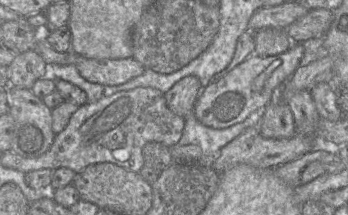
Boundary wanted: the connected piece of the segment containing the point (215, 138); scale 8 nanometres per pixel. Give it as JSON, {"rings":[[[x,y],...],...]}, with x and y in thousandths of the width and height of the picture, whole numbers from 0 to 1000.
{"rings":[[[739,512],[693,572],[652,595],[615,600],[575,572],[552,521],[532,544],[526,619],[509,670],[514,679],[569,674],[586,726],[615,726],[704,600],[741,591],[753,549],[756,512]]]}

